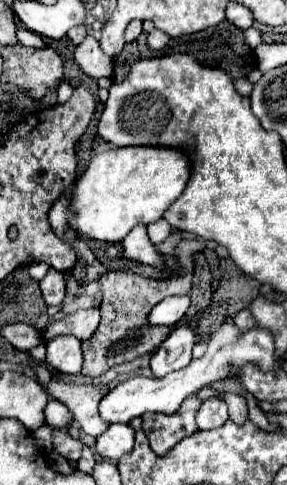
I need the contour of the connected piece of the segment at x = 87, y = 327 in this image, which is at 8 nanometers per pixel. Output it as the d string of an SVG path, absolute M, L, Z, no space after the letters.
M89 308L89 310L77 310L73 314L67 314L59 320L49 320L47 328L41 332L41 340L47 342L59 334L71 334L77 336L79 340L89 340L97 326L99 326L99 310Z

